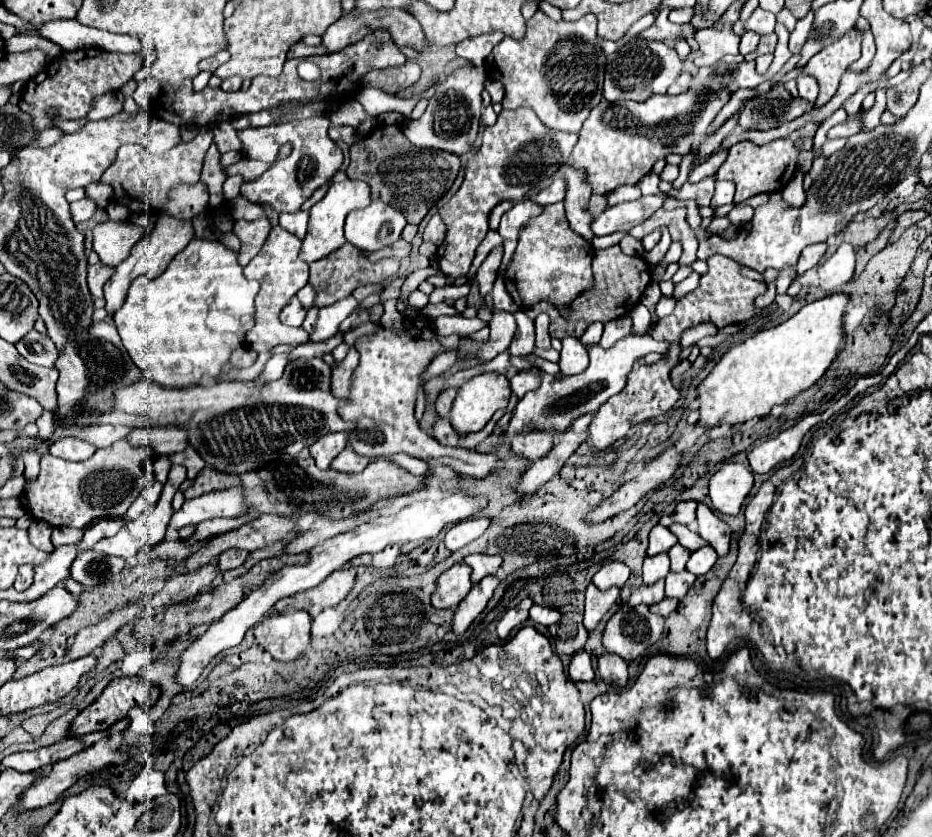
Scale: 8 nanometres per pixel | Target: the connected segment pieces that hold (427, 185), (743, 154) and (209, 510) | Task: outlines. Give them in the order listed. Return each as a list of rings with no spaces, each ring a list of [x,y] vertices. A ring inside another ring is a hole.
[[[377,125],[363,141],[351,145],[349,157],[351,163],[347,167],[347,175],[351,179],[369,183],[373,199],[391,203],[393,207],[403,211],[409,223],[415,225],[421,223],[427,211],[451,189],[461,167],[459,157],[453,153],[415,147],[413,143],[409,143],[399,125]]]
[[[809,121],[805,123],[801,129],[793,131],[787,137],[775,139],[767,145],[755,145],[753,141],[741,141],[737,145],[733,145],[727,153],[725,163],[719,167],[717,171],[717,179],[729,179],[737,185],[737,193],[735,193],[735,203],[741,203],[753,195],[759,193],[773,193],[773,191],[781,191],[785,187],[785,183],[789,179],[793,179],[793,173],[797,169],[797,159],[803,151],[809,151],[813,147],[813,135],[817,131],[817,123]],[[803,139],[801,147],[795,147],[795,141]]]
[[[243,485],[211,491],[191,501],[185,501],[183,507],[173,515],[171,527],[181,529],[185,525],[199,525],[201,521],[215,517],[237,517],[247,511],[247,499]]]

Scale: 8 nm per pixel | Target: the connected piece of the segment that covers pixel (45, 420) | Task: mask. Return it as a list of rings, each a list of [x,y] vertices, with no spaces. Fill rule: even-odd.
[[[43,411],[43,415],[35,423],[39,427],[37,437],[49,437],[53,433],[53,415],[49,415],[49,411]]]

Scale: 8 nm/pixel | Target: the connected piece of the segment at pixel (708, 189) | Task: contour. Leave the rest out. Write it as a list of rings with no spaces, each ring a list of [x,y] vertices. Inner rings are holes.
[[[715,177],[703,179],[699,183],[685,183],[681,191],[671,191],[669,195],[677,199],[693,199],[699,207],[709,207],[709,201],[713,197],[713,187],[715,187]]]

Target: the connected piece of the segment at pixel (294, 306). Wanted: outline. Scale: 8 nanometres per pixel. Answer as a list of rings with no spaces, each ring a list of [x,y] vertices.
[[[297,297],[291,299],[291,303],[287,307],[283,307],[281,311],[281,321],[285,325],[291,325],[291,327],[301,327],[303,325],[303,319],[305,319],[305,309],[301,307],[301,303],[297,301]]]

